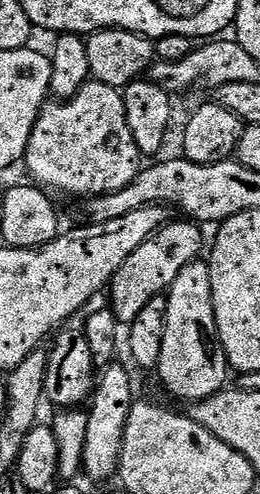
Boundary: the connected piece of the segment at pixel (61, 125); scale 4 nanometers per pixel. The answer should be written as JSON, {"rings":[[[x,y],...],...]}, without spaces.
{"rings":[[[91,80],[70,100],[44,104],[29,138],[26,164],[31,171],[30,179],[36,185],[47,190],[56,188],[59,192],[80,192],[80,197],[83,198],[104,196],[106,192],[116,192],[129,186],[129,182],[133,182],[133,178],[139,173],[141,154],[137,150],[137,142],[133,142],[133,134],[129,134],[122,91]]]}

